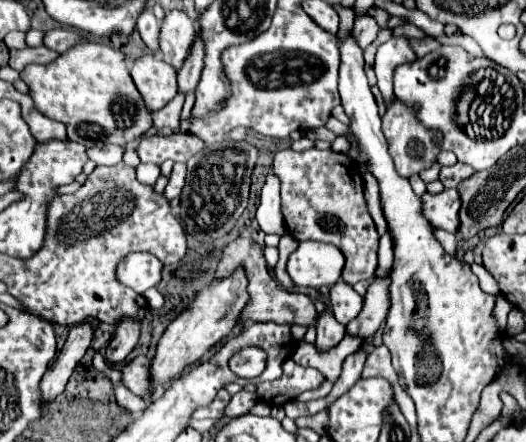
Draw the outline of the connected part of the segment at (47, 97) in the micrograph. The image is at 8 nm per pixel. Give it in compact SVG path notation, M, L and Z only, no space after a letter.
M93 41L75 45L75 49L69 49L67 53L59 55L55 61L47 65L27 65L21 71L21 79L29 85L35 107L43 115L63 123L67 127L67 137L85 147L99 147L111 143L125 147L131 141L139 141L153 127L151 119L153 113L147 109L141 93L137 93L137 87L125 63L125 53L113 49L111 45L93 43Z

